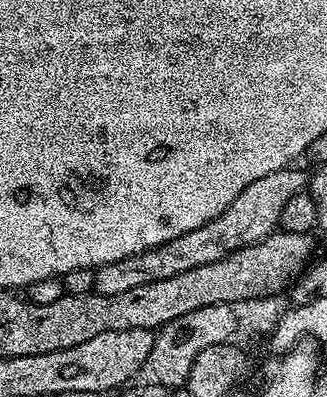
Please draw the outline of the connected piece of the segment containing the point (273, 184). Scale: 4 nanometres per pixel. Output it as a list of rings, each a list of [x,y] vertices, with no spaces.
[[[286,168],[279,172],[270,172],[268,176],[247,184],[247,188],[243,188],[243,192],[239,192],[239,196],[231,200],[229,207],[219,217],[167,244],[156,246],[142,254],[127,256],[127,260],[115,260],[115,264],[96,267],[94,291],[103,296],[119,296],[119,292],[139,288],[139,284],[171,280],[171,276],[179,276],[179,272],[191,272],[191,268],[199,268],[199,264],[223,260],[223,256],[263,240],[278,229],[277,221],[283,214],[287,200],[306,189],[307,174],[297,169]]]

